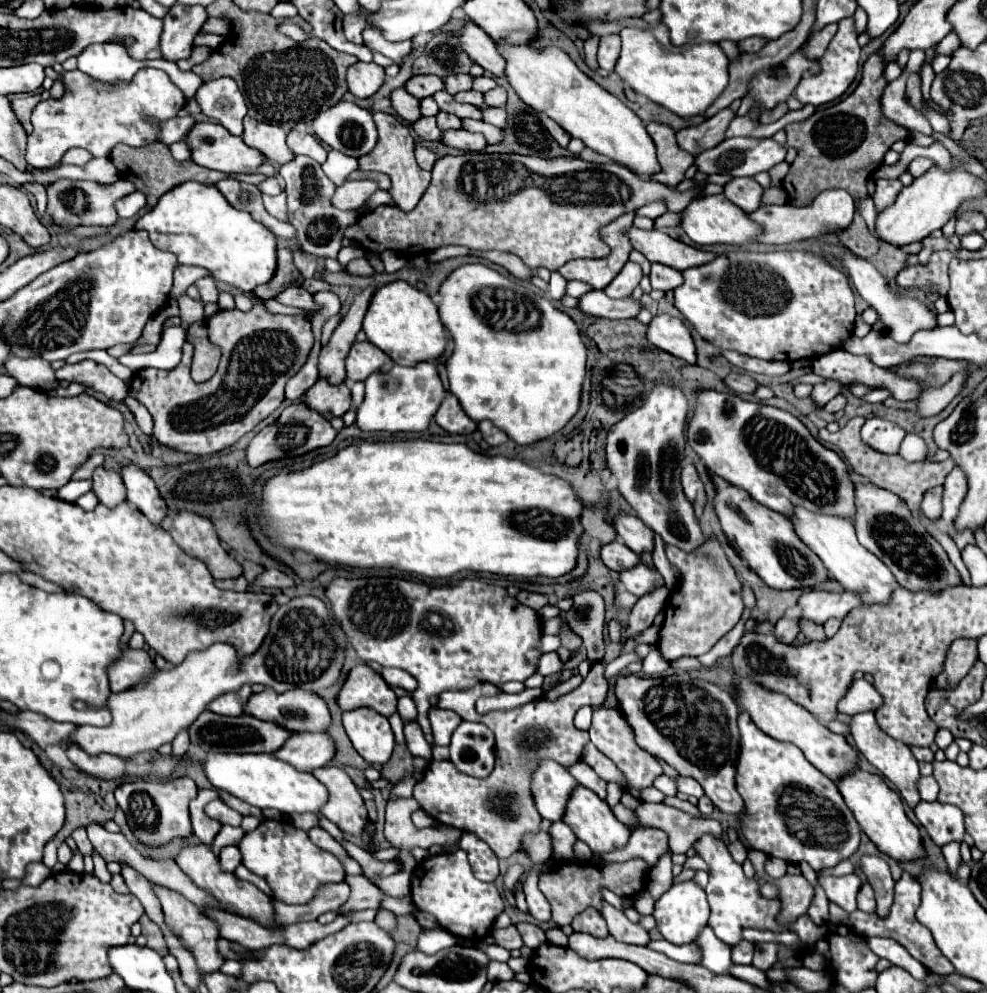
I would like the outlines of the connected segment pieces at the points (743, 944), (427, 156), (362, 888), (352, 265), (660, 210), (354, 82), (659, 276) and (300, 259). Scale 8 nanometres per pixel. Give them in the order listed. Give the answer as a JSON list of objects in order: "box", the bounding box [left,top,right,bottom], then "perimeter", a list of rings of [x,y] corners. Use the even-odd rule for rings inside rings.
[{"box":[732,941,754,965],"perimeter":[[[740,941],[732,945],[732,961],[738,965],[752,965],[752,955],[754,955],[754,943],[750,941]]]},{"box":[414,145,438,171],"perimeter":[[[418,145],[418,147],[415,148],[414,154],[418,165],[422,169],[432,171],[432,167],[434,167],[434,163],[436,163],[436,159],[438,159],[434,151],[430,151],[430,149]]]},{"box":[336,875,384,913],"perimeter":[[[347,875],[345,881],[348,881],[352,893],[348,901],[336,911],[336,913],[346,913],[346,911],[362,911],[362,909],[378,909],[380,899],[384,893],[372,885],[366,877],[361,875]]]},{"box":[348,259,374,275],"perimeter":[[[354,259],[348,263],[348,273],[352,275],[374,275],[374,269],[366,259]]]},{"box":[636,202,667,219],"perimeter":[[[655,202],[637,209],[636,216],[645,216],[656,219],[666,212],[667,208],[663,202]]]},{"box":[346,61,384,99],"perimeter":[[[358,61],[346,73],[348,91],[358,99],[372,97],[384,83],[384,69],[376,63]]]},{"box":[650,265,684,291],"perimeter":[[[652,265],[652,273],[650,273],[650,281],[652,281],[652,289],[660,289],[660,291],[674,291],[678,285],[684,283],[682,273],[672,269],[672,267],[664,267],[664,265]]]},{"box":[294,251,320,279],"perimeter":[[[294,251],[294,263],[296,263],[298,271],[304,275],[304,279],[312,279],[318,269],[320,259],[316,259],[314,255],[308,255],[304,251]]]}]

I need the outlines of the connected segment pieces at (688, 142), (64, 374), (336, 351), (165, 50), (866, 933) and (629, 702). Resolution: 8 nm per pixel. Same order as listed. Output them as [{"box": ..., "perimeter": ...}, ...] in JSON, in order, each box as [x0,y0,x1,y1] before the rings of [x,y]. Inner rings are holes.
[{"box":[676,109,736,157],"perimeter":[[[724,109],[724,111],[716,113],[712,119],[702,121],[700,125],[678,131],[676,133],[678,147],[684,149],[686,153],[690,153],[692,157],[696,157],[698,153],[702,153],[706,149],[716,147],[724,139],[724,127],[728,127],[728,123],[732,121],[734,115],[736,113],[732,113],[730,109]]]},{"box":[56,361,128,401],"perimeter":[[[82,361],[76,365],[64,365],[56,371],[58,381],[76,381],[84,385],[86,389],[94,389],[104,393],[112,401],[124,401],[128,395],[128,389],[124,381],[120,381],[116,375],[112,375],[104,365],[98,365],[94,361]]]},{"box":[318,287,376,385],"perimeter":[[[366,287],[354,297],[348,315],[340,321],[340,325],[334,329],[330,341],[322,347],[322,351],[318,355],[320,377],[326,379],[330,385],[340,385],[346,381],[344,359],[346,359],[352,343],[356,341],[358,331],[362,329],[362,319],[366,315],[366,309],[370,305],[374,291],[376,291],[376,287]]]},{"box":[160,3,208,61],"perimeter":[[[176,3],[164,17],[164,31],[160,37],[162,59],[166,61],[188,59],[192,53],[192,39],[206,23],[206,19],[208,19],[206,7],[202,5],[184,7]]]},{"box":[848,873,955,976],"perimeter":[[[904,873],[902,879],[896,883],[894,905],[890,909],[890,915],[886,919],[880,919],[876,913],[874,915],[864,915],[862,911],[854,911],[854,913],[850,913],[848,929],[852,929],[860,937],[890,937],[890,939],[898,941],[902,947],[906,947],[906,951],[914,959],[918,959],[930,972],[941,976],[951,974],[955,971],[954,966],[940,955],[940,949],[936,947],[936,943],[932,939],[932,933],[914,915],[918,905],[920,905],[920,883],[916,883],[916,879],[912,875]]]},{"box":[614,673,744,815],"perimeter":[[[666,673],[660,677],[640,677],[640,675],[618,675],[614,693],[618,699],[618,709],[628,721],[634,741],[644,751],[650,751],[654,757],[664,759],[670,767],[674,767],[680,775],[696,779],[704,791],[706,797],[724,813],[738,815],[744,811],[744,801],[740,801],[740,795],[734,785],[734,773],[736,773],[736,759],[738,759],[738,727],[736,717],[740,713],[736,701],[730,697],[730,693],[718,685],[712,685],[710,681],[690,677],[688,673]]]}]

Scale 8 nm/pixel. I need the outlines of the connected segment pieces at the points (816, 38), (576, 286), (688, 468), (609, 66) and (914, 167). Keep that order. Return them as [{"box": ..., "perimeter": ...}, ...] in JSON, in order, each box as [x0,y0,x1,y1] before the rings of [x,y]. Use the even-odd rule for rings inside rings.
[{"box":[802,23,836,57],"perimeter":[[[832,23],[832,25],[828,25],[824,31],[820,31],[820,33],[816,33],[816,35],[812,35],[804,45],[802,45],[802,49],[808,53],[808,55],[814,55],[814,57],[822,57],[824,55],[824,51],[826,51],[826,47],[828,47],[828,43],[830,43],[830,39],[836,35],[836,23]]]},{"box":[568,281,594,297],"perimeter":[[[570,281],[568,283],[568,295],[570,297],[580,297],[580,295],[586,295],[588,291],[592,291],[594,287],[592,285],[588,285],[588,283],[584,283],[584,281]]]},{"box":[680,465,706,517],"perimeter":[[[684,465],[682,469],[682,475],[680,475],[680,481],[682,481],[682,489],[684,489],[684,495],[688,501],[692,501],[694,505],[694,511],[696,511],[696,517],[700,517],[702,513],[702,507],[706,503],[706,493],[704,493],[704,487],[702,487],[702,481],[698,479],[698,473],[696,473],[696,467],[694,465]]]},{"box":[598,35,620,71],"perimeter":[[[604,35],[600,39],[600,47],[598,47],[598,65],[600,69],[606,71],[614,71],[616,61],[620,55],[620,35]]]},{"box":[910,157,934,177],"perimeter":[[[916,157],[912,163],[910,163],[910,173],[912,177],[920,177],[924,175],[924,171],[930,171],[934,167],[934,161],[932,159],[926,159],[926,157]]]}]

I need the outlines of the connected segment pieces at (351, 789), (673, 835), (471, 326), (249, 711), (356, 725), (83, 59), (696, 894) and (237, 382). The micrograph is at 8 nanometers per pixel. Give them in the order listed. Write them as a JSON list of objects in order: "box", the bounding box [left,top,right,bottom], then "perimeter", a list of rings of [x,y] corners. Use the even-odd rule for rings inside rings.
[{"box":[310,767,368,835],"perimeter":[[[322,767],[310,771],[328,789],[328,801],[322,805],[322,815],[336,823],[342,831],[360,835],[368,819],[364,799],[360,797],[356,785],[340,767]]]},{"box":[632,803,722,854],"perimeter":[[[642,803],[638,809],[634,809],[634,817],[636,817],[636,825],[632,829],[638,829],[638,827],[656,827],[656,829],[662,829],[668,835],[669,848],[673,854],[686,854],[686,851],[706,833],[710,833],[712,837],[720,839],[722,837],[722,827],[718,821],[714,819],[708,819],[708,817],[702,817],[702,819],[694,819],[690,817],[688,813],[676,809],[676,807],[668,807],[664,803]]]},{"box":[440,263,586,445],"perimeter":[[[468,263],[458,267],[440,287],[440,319],[444,323],[444,327],[452,333],[454,337],[454,353],[446,363],[446,373],[448,373],[448,381],[450,381],[450,393],[454,393],[462,405],[462,409],[466,411],[466,415],[470,415],[476,423],[488,419],[492,421],[496,427],[500,427],[512,441],[516,441],[518,445],[532,445],[536,441],[548,439],[554,433],[558,433],[580,409],[580,395],[582,395],[582,383],[584,383],[584,375],[586,375],[586,345],[580,337],[578,325],[560,309],[556,309],[546,295],[542,295],[540,291],[536,291],[530,285],[522,285],[514,279],[508,279],[504,275],[500,275],[496,269],[482,265],[482,263]]]},{"box":[244,689,330,731],"perimeter":[[[264,689],[262,693],[254,693],[248,703],[244,705],[244,715],[256,717],[260,721],[272,721],[276,725],[282,725],[288,731],[328,731],[330,727],[330,711],[324,703],[324,699],[320,699],[316,693],[312,691],[304,691],[304,689],[292,689],[292,691],[284,691],[278,693],[274,689]]]},{"box":[342,707,394,765],"perimeter":[[[360,707],[344,711],[342,723],[354,749],[368,763],[384,765],[390,759],[394,749],[394,733],[384,715],[368,707]]]},{"box":[78,43,150,85],"perimeter":[[[118,43],[90,45],[78,55],[78,69],[104,85],[116,85],[120,81],[130,83],[142,67],[150,67],[150,63],[130,59],[126,47]]]},{"box":[654,879,708,943],"perimeter":[[[692,879],[674,883],[668,893],[656,901],[654,919],[660,933],[670,943],[692,943],[708,921],[706,893]]]},{"box":[130,299,314,455],"perimeter":[[[254,299],[254,307],[248,313],[238,309],[218,311],[206,323],[208,339],[220,347],[222,357],[216,375],[206,383],[194,383],[190,379],[190,359],[194,353],[192,343],[184,343],[182,361],[174,371],[136,371],[130,381],[130,397],[140,401],[154,419],[154,437],[160,445],[174,451],[192,455],[212,455],[234,445],[242,435],[250,433],[262,419],[266,419],[284,401],[286,381],[300,371],[314,345],[310,321],[302,315],[276,315],[266,309],[260,299]]]}]

